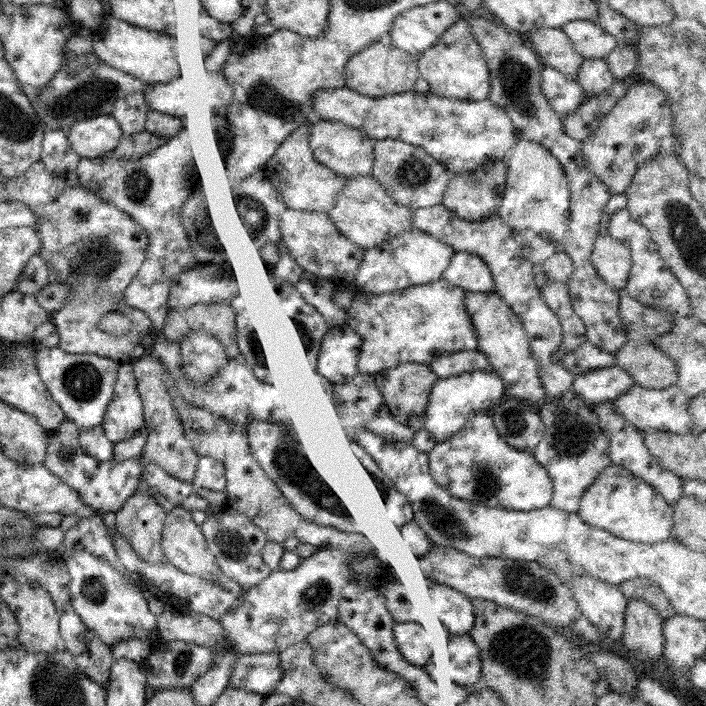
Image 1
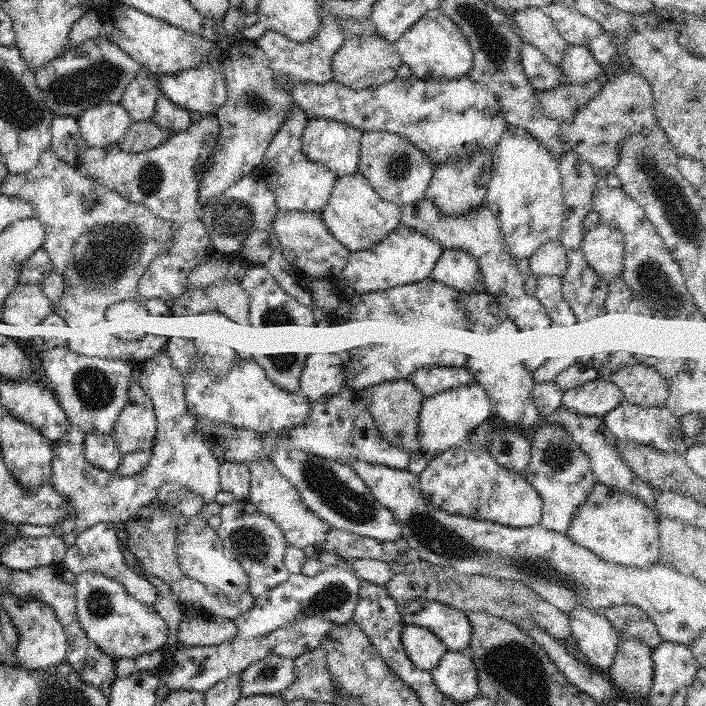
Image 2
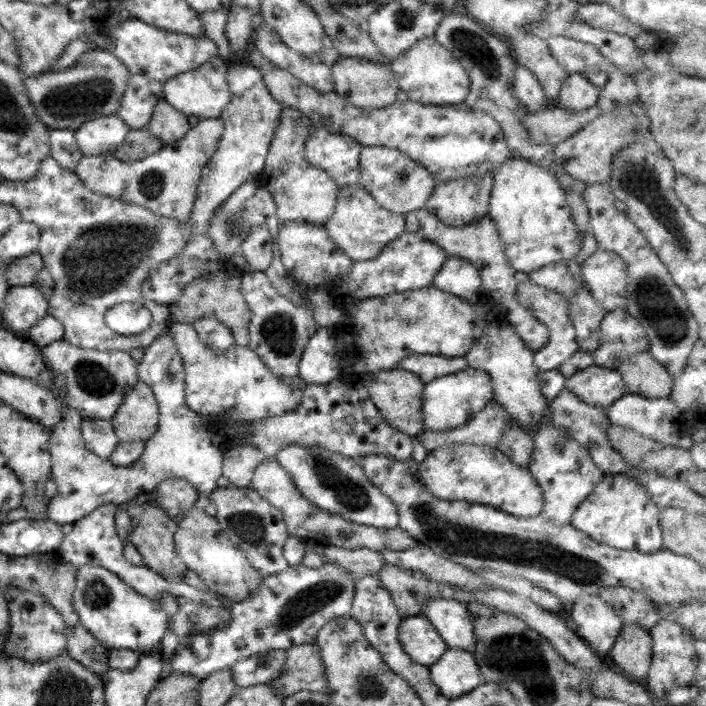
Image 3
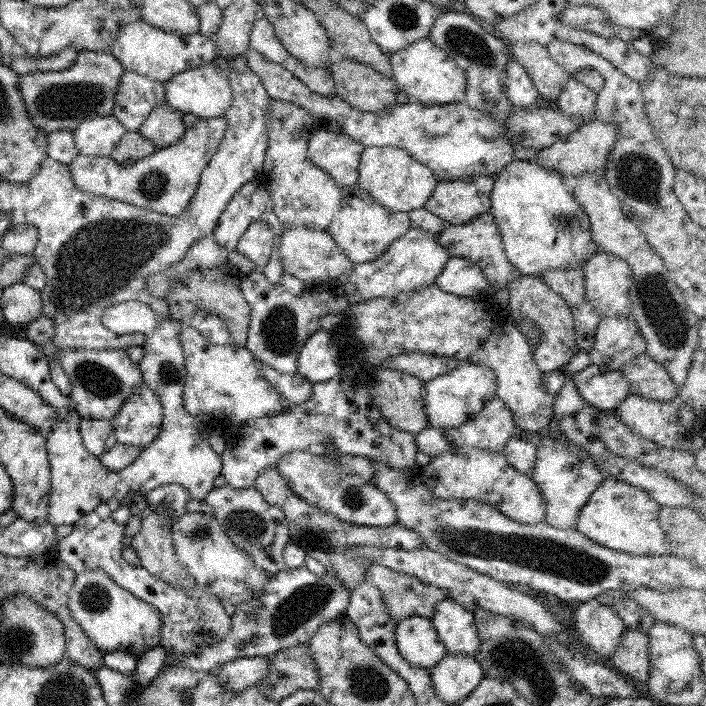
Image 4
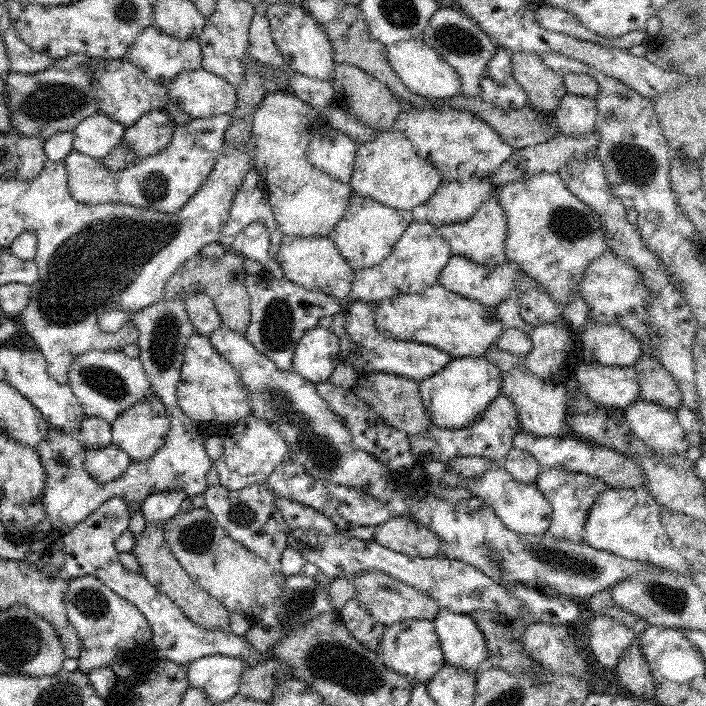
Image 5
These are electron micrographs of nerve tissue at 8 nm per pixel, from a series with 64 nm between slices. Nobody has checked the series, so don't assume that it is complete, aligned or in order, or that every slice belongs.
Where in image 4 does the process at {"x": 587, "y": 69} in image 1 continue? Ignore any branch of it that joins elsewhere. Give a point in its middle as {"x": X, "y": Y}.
{"x": 577, "y": 102}

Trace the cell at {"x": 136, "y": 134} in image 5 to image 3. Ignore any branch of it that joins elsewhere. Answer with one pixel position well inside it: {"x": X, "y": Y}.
{"x": 166, "y": 123}

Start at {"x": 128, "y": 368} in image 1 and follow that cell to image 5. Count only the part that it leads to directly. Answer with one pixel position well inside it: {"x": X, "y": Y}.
{"x": 140, "y": 431}

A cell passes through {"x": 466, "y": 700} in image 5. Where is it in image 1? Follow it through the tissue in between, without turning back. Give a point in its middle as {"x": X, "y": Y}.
{"x": 458, "y": 663}

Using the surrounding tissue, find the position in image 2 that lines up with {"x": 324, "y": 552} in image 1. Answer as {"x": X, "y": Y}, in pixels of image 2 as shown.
{"x": 342, "y": 556}

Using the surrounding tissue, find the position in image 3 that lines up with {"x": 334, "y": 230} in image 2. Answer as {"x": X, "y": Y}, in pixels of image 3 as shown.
{"x": 334, "y": 238}

